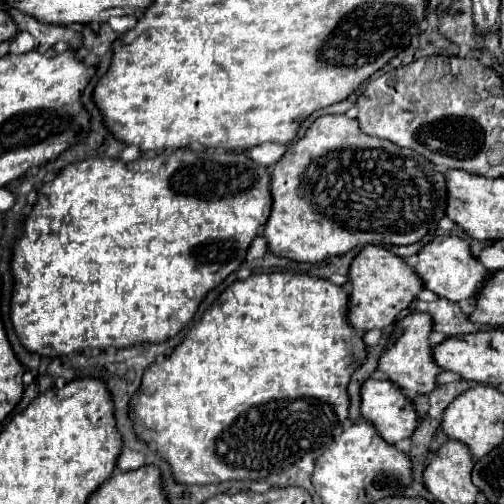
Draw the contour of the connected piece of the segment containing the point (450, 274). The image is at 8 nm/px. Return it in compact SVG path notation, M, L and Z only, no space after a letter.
M435 236L433 242L425 244L423 250L419 252L419 266L417 274L421 276L425 288L433 290L441 298L447 298L451 302L461 302L461 300L473 300L479 292L479 286L487 282L491 270L487 270L473 254L469 248L469 240L461 240L459 236Z

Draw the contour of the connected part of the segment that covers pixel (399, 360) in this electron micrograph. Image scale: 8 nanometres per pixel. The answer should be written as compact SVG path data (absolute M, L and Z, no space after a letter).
M417 312L401 318L395 330L403 330L403 334L395 336L393 346L383 352L379 370L389 374L391 382L401 386L401 390L405 390L407 394L429 394L437 384L437 376L441 374L441 368L433 358L433 344L429 342L429 336L433 332L433 318L427 312Z

